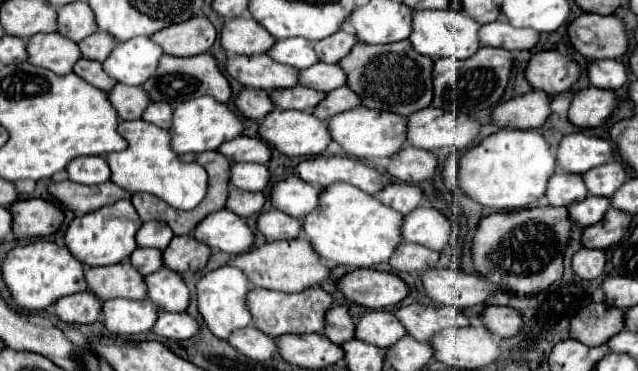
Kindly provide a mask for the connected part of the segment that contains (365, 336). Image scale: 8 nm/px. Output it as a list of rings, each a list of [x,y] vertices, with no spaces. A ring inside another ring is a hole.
[[[368,311],[356,323],[356,339],[362,339],[364,343],[376,345],[380,349],[390,347],[404,335],[406,329],[402,331],[400,321],[394,317],[394,313],[388,311]]]

